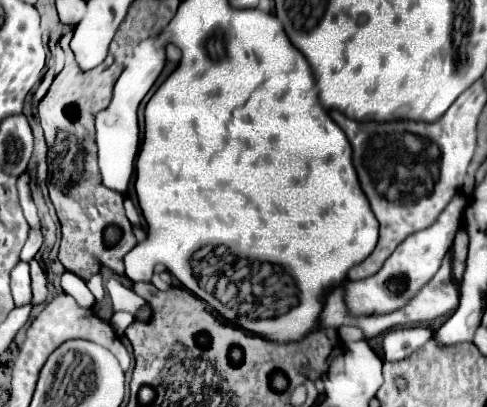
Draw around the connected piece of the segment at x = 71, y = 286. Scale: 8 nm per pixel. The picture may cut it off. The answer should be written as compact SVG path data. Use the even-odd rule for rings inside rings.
M64 272L64 274L62 274L62 290L64 290L66 294L70 294L70 296L72 296L80 306L84 306L84 308L90 308L90 306L94 304L94 296L92 296L92 292L86 288L84 280L78 278L78 276L74 276L72 272Z

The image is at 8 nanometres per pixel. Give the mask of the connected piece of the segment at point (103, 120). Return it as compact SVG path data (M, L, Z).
M158 36L154 40L144 40L134 48L134 54L128 66L124 68L124 72L114 84L110 106L96 116L96 142L98 142L98 164L100 164L102 182L104 186L116 192L124 192L132 178L134 160L136 160L138 146L140 146L140 128L138 128L138 114L136 114L138 104L142 102L142 98L152 88L152 84L156 82L158 74L164 68L164 60L166 60L164 46L166 44L168 44L166 38Z

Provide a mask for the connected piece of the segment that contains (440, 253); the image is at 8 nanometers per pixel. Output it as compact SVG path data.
M456 194L450 204L444 208L444 212L438 216L438 220L420 232L410 234L384 262L384 266L370 278L348 282L346 284L346 302L350 312L354 314L370 314L370 312L392 312L394 308L402 308L414 294L438 272L442 258L450 250L456 230L460 228L460 214L466 204L466 198L462 194Z

